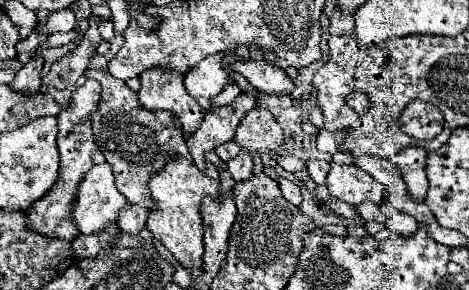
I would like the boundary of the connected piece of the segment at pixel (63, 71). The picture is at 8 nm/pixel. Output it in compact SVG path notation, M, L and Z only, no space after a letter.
M91 16L88 31L84 31L80 45L72 53L68 53L62 59L58 59L56 63L52 63L50 71L42 77L42 83L56 87L56 89L74 87L76 81L84 75L90 57L96 53L96 45L100 45L100 41L102 41L102 37L98 33L98 22L101 20L112 21L112 19L113 17Z

